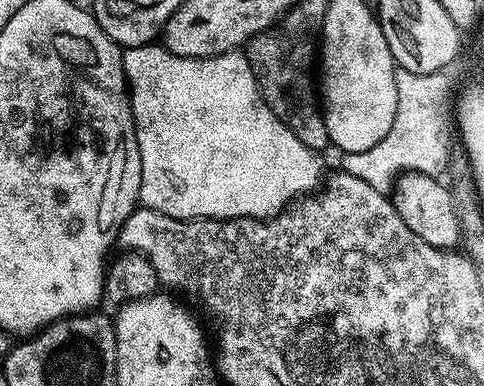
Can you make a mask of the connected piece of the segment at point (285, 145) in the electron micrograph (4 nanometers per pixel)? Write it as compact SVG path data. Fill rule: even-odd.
M153 43L151 45L139 45L133 49L124 49L124 78L128 81L128 91L132 102L132 118L136 124L136 142L138 143L138 151L140 152L140 200L139 204L146 209L153 209L159 213L170 215L174 219L182 219L183 221L195 221L197 219L211 219L214 221L225 221L231 217L258 217L267 219L275 217L281 209L285 209L290 202L298 197L305 196L317 188L322 181L322 173L320 177L320 161L317 150L306 148L302 142L296 138L294 131L290 131L278 118L274 115L274 111L270 111L270 107L265 103L264 98L260 95L260 87L256 83L256 77L252 73L252 68L248 62L247 56L243 52L233 51L231 53L223 53L217 57L179 57L174 55L170 50L164 48L163 44Z

